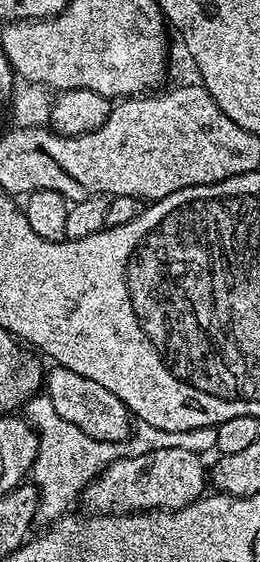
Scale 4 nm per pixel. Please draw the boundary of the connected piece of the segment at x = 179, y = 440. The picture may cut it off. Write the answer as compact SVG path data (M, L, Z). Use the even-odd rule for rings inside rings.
M41 392L22 407L25 418L35 428L39 436L39 454L30 471L34 486L39 491L33 527L45 530L69 511L69 506L83 493L85 487L97 478L101 472L118 459L141 455L145 452L158 451L163 448L181 448L188 452L204 456L211 453L217 444L217 430L213 426L192 429L186 432L166 432L153 425L139 421L126 441L98 441L86 436L80 428L65 420L55 411L47 392Z

